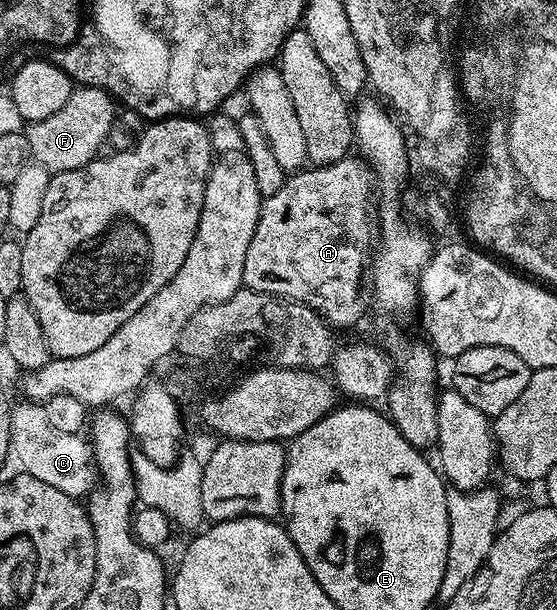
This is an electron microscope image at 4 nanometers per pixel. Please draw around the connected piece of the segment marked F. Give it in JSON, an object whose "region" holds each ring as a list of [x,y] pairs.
{"region":[[[77,87],[66,98],[66,102],[57,112],[50,114],[50,118],[37,120],[36,128],[29,123],[27,126],[32,130],[30,132],[26,127],[23,129],[24,136],[28,139],[28,151],[33,161],[37,160],[44,168],[49,168],[49,173],[65,172],[80,168],[84,164],[89,164],[91,160],[101,155],[104,139],[108,136],[108,131],[112,128],[112,103],[113,97],[100,88]]]}

